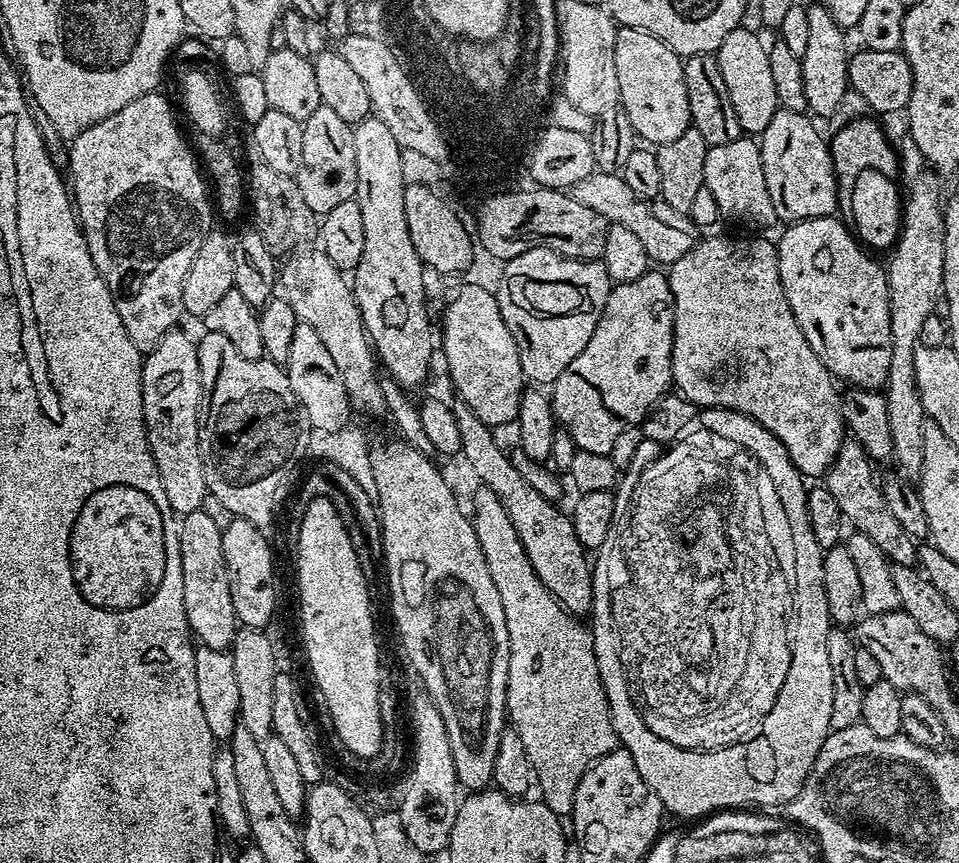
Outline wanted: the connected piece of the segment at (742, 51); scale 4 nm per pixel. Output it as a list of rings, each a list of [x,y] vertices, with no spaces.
[[[735,28],[726,34],[722,46],[714,54],[718,70],[722,70],[722,78],[726,81],[726,94],[730,94],[734,114],[738,114],[740,130],[744,134],[764,132],[766,126],[770,126],[770,118],[774,118],[780,108],[778,94],[774,94],[774,78],[770,75],[768,48],[760,38],[757,33],[745,28]]]

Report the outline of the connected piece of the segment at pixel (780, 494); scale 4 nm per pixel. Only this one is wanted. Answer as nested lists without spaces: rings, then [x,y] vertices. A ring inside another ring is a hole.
[[[702,408],[698,412],[698,420],[703,427],[728,439],[732,446],[745,448],[750,455],[756,456],[765,478],[776,491],[775,503],[786,510],[784,520],[790,541],[790,600],[794,605],[794,619],[790,624],[792,657],[790,670],[786,670],[786,682],[782,682],[782,690],[778,690],[774,706],[764,715],[755,734],[725,748],[697,750],[674,746],[674,742],[658,738],[658,734],[646,726],[641,709],[640,712],[636,709],[637,701],[623,666],[618,630],[612,617],[611,583],[593,583],[590,631],[594,662],[598,662],[598,678],[602,678],[602,690],[606,694],[619,747],[630,750],[630,758],[634,758],[634,766],[638,766],[642,782],[658,794],[671,815],[673,812],[676,816],[704,818],[721,810],[758,806],[754,804],[784,806],[802,790],[818,758],[818,750],[830,731],[830,710],[834,710],[834,674],[830,671],[830,649],[826,647],[826,638],[834,625],[830,606],[826,602],[826,550],[818,546],[814,526],[810,526],[809,485],[794,466],[790,454],[786,454],[786,446],[782,446],[782,442],[778,442],[778,438],[774,438],[762,422],[754,422],[754,418],[738,414],[738,410]]]

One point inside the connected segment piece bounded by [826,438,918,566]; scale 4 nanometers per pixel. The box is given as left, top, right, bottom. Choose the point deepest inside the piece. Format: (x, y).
(851, 479)

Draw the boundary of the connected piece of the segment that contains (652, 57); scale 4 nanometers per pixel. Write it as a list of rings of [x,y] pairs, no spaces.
[[[617,27],[614,66],[618,70],[619,107],[630,118],[630,126],[641,141],[659,146],[678,138],[690,127],[692,115],[686,98],[684,65],[670,46],[649,32]]]

